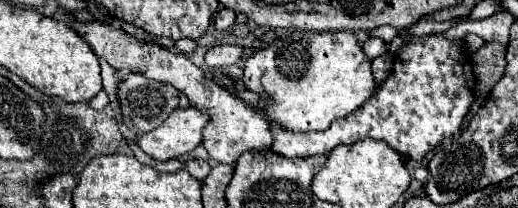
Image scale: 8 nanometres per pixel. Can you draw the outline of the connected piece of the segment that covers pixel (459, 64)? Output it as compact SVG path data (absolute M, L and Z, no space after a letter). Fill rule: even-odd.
M438 34L412 38L398 50L390 78L378 86L376 94L360 110L332 122L326 132L294 134L270 122L270 130L274 134L272 150L286 158L306 158L314 154L328 154L338 144L354 144L370 138L382 140L398 154L422 162L434 148L440 146L442 140L460 130L472 102L476 100L474 86L472 60L464 50L462 40L448 40Z

